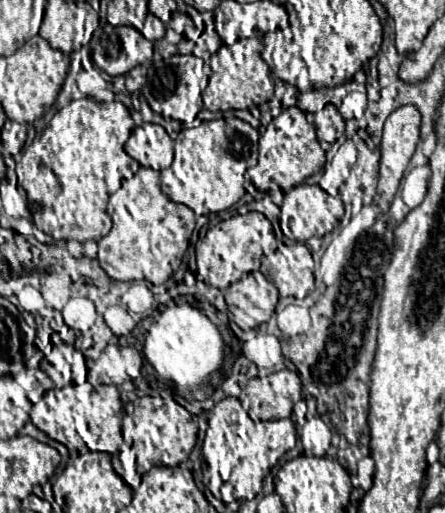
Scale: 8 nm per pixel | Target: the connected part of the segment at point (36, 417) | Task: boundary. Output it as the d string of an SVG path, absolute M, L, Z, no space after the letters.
M39 401L39 403L33 405L33 409L31 409L31 421L33 421L33 425L35 425L37 429L41 429L41 431L43 431L45 435L49 435L51 439L55 439L55 441L59 441L59 443L63 443L63 445L69 445L69 441L65 439L61 427L57 425L57 421L55 421L55 417L53 417L53 413L49 411L49 407L47 407L45 401Z

